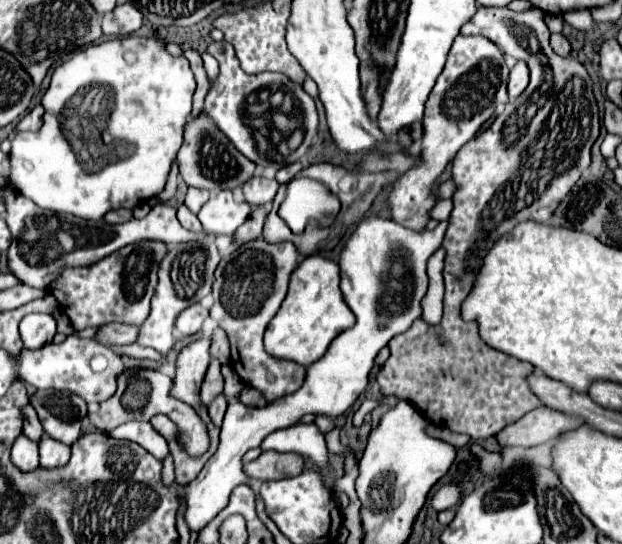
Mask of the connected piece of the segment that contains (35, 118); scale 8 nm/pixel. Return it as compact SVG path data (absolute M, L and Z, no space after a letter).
M36 105L28 115L24 115L20 119L20 123L16 125L16 129L18 131L38 131L42 127L42 123L44 123L42 117L44 117L44 107Z

